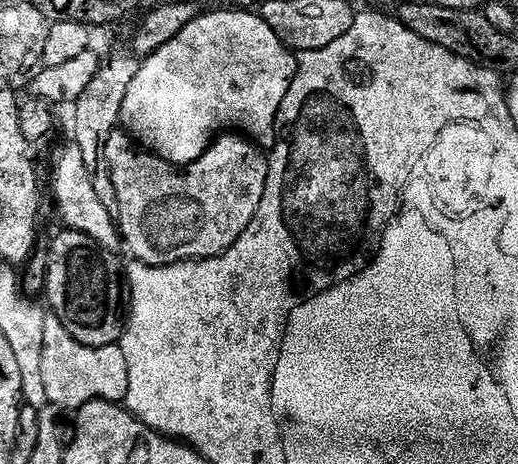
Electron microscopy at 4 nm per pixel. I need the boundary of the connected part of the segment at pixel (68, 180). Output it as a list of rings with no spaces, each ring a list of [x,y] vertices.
[[[67,143],[64,147],[63,154],[55,165],[55,178],[51,181],[51,189],[55,192],[56,203],[59,204],[59,217],[67,229],[77,231],[81,235],[89,235],[93,243],[97,243],[102,249],[108,249],[110,253],[119,255],[124,252],[123,235],[119,232],[116,214],[111,213],[105,203],[101,203],[101,198],[93,187],[89,167],[85,167],[81,147],[73,143]]]

